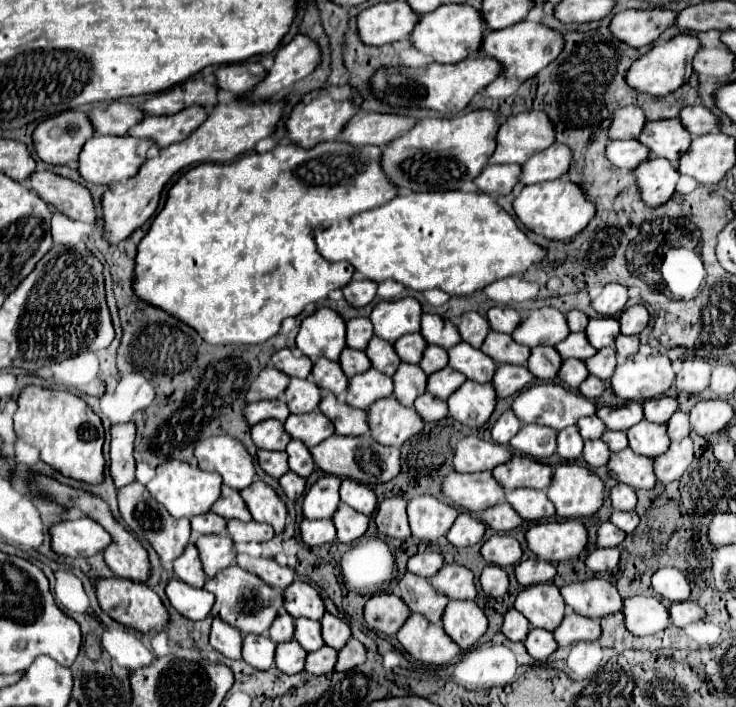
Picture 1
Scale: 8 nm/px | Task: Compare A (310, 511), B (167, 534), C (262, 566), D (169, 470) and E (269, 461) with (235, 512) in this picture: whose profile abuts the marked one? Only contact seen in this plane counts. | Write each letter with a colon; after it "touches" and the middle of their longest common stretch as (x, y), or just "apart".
A: apart
B: apart
C: apart
D: touches (217, 497)
E: apart

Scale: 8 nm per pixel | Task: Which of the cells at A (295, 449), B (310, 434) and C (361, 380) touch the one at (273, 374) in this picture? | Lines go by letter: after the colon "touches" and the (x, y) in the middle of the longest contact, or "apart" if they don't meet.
A: apart
B: apart
C: apart

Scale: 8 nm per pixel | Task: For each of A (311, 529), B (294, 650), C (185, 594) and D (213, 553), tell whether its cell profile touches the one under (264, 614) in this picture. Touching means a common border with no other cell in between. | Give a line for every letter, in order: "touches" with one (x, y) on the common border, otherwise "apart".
A: apart
B: apart
C: touches (212, 595)
D: touches (221, 570)

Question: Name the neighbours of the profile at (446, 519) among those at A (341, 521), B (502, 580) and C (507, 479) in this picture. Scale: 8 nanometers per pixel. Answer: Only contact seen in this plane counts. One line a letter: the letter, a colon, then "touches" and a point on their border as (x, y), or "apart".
A: apart
B: apart
C: apart

